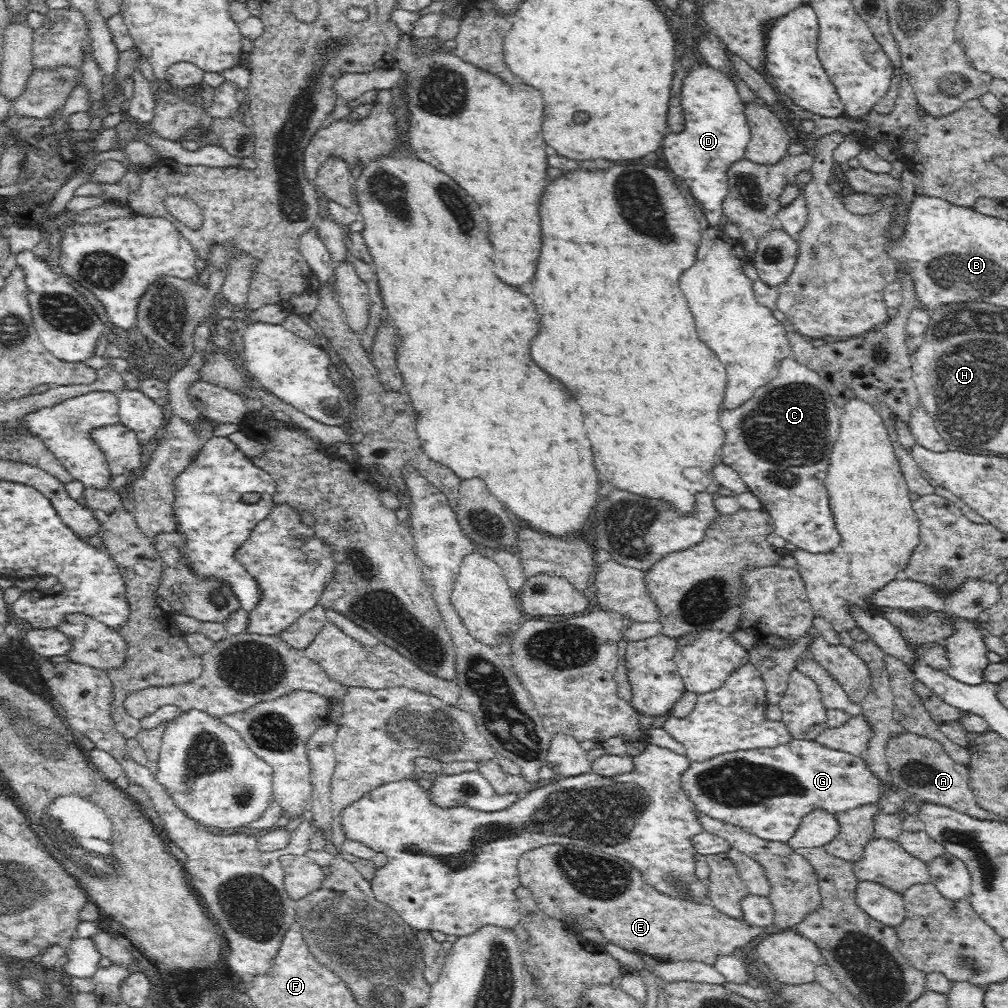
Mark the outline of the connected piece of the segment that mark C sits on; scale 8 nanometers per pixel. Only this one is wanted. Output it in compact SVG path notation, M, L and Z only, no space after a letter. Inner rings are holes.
M792 356L783 358L779 362L778 374L776 374L776 378L772 378L771 380L772 382L768 382L766 386L760 386L760 388L754 392L754 396L752 396L744 406L738 406L738 408L734 408L734 410L724 410L724 412L720 414L720 424L722 424L724 432L726 432L726 442L724 442L724 446L721 448L721 460L741 476L741 479L747 484L748 490L758 498L761 502L761 506L764 506L764 508L770 512L769 515L774 523L775 533L778 534L778 536L787 540L791 546L807 552L830 552L830 550L834 550L834 547L838 546L841 536L835 527L835 520L830 508L830 499L827 488L824 485L824 480L828 470L830 446L834 444L838 435L841 410L833 401L832 396L830 396L828 392L828 387L826 387L824 381L822 381L822 377L817 371L807 367L804 363L798 362L792 358ZM768 480L770 480L770 482L774 480L774 484L778 484L778 486L756 486L756 484L760 484L760 482L764 484L764 482L768 482Z

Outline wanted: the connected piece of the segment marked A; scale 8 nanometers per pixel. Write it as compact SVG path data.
M911 732L898 734L887 741L885 757L889 765L889 779L895 786L922 801L948 806L972 818L987 817L986 811L976 802L970 786L969 766L956 764L937 740Z

